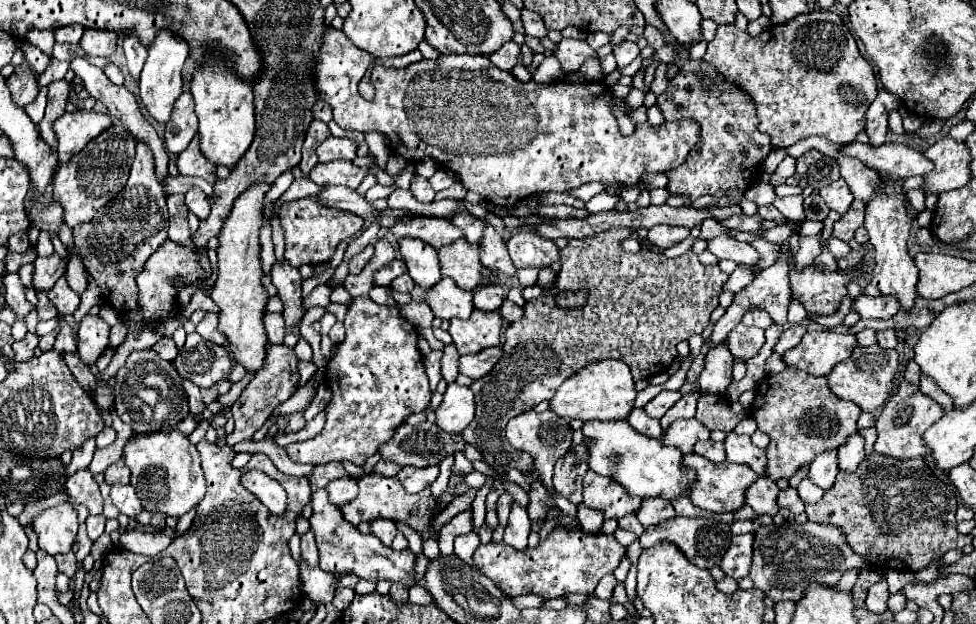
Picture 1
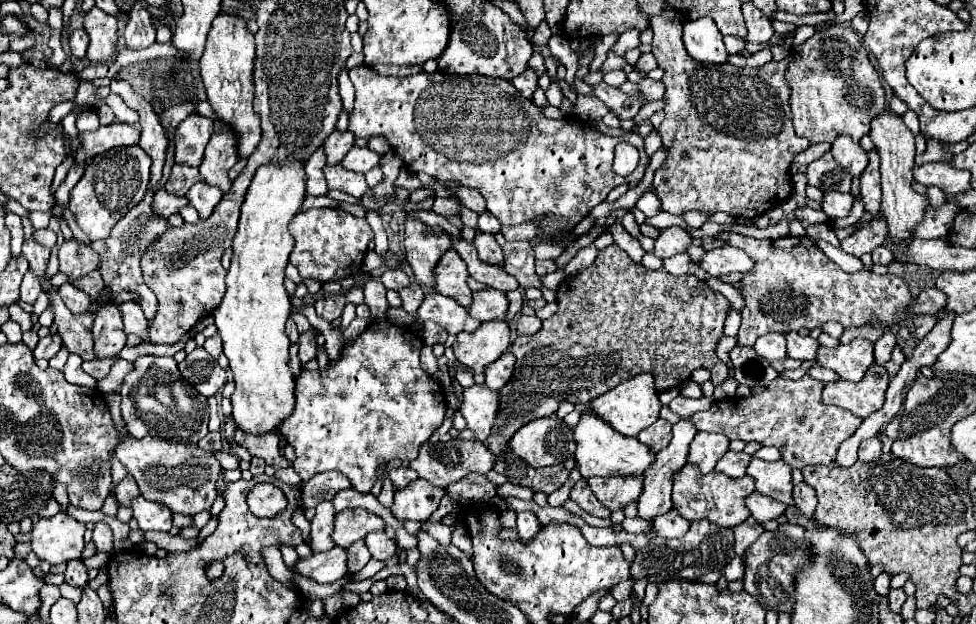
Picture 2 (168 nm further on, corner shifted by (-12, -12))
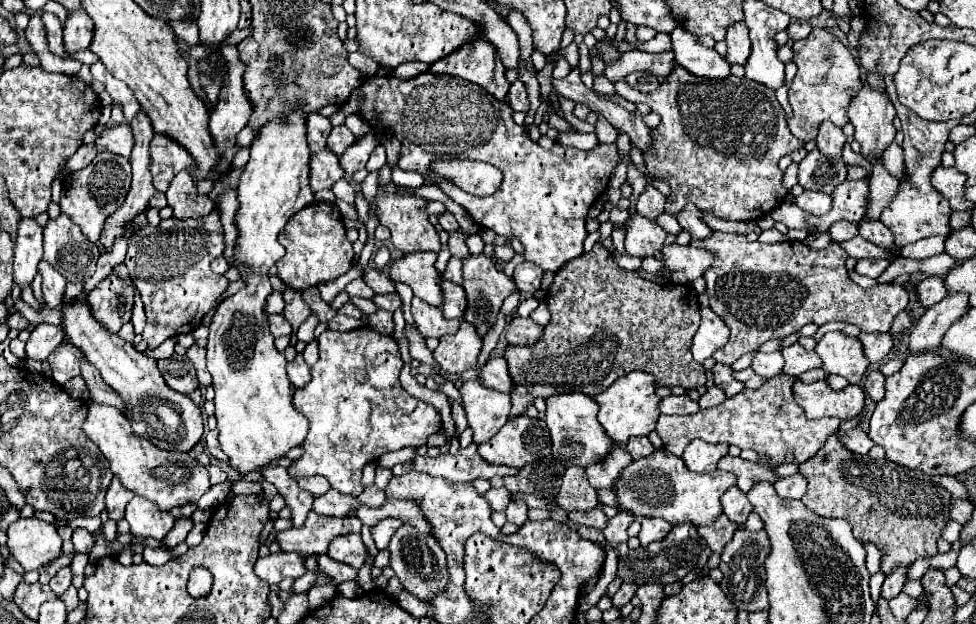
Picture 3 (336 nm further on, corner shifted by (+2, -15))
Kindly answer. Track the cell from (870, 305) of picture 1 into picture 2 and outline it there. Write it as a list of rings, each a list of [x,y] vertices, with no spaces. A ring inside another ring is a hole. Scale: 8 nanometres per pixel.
[[[935,287],[923,289],[913,301],[911,315],[913,317],[917,317],[917,315],[933,315],[933,313],[937,313],[937,311],[941,311],[945,307],[945,299],[947,297]]]

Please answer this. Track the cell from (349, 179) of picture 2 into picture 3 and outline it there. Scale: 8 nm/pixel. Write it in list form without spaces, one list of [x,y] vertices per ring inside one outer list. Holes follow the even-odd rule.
[[[329,148],[311,154],[311,188],[315,192],[331,188],[333,182],[337,182],[343,176],[345,172],[339,166],[339,156],[329,152]]]

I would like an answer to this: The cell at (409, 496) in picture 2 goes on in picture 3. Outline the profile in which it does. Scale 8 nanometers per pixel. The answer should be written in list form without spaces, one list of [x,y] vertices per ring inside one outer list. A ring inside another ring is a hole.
[[[385,518],[385,520],[377,522],[375,526],[371,526],[371,538],[373,538],[377,550],[385,550],[385,548],[387,548],[393,532],[395,532],[401,524],[403,524],[403,522],[397,520],[397,518]]]

